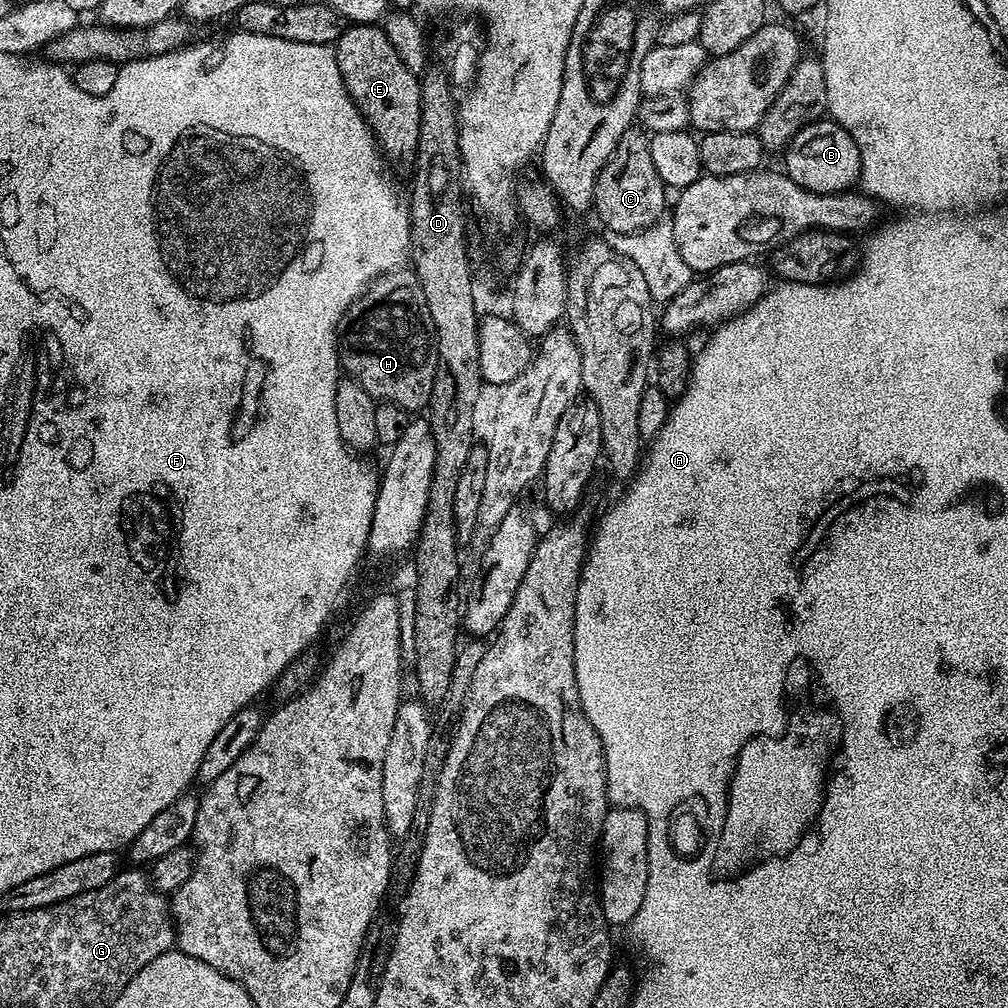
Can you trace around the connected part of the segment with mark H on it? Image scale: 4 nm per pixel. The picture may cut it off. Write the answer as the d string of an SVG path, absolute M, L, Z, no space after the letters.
M415 271L385 272L345 310L338 333L338 359L347 379L356 380L373 400L396 404L405 410L429 407L438 367L436 331L430 318L430 306L426 306L426 294L422 294Z

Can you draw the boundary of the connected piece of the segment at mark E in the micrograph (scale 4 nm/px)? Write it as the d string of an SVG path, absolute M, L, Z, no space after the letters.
M353 23L348 29L345 27L334 47L342 82L372 129L383 155L396 164L415 165L422 114L421 77L403 65L385 29L375 23Z

